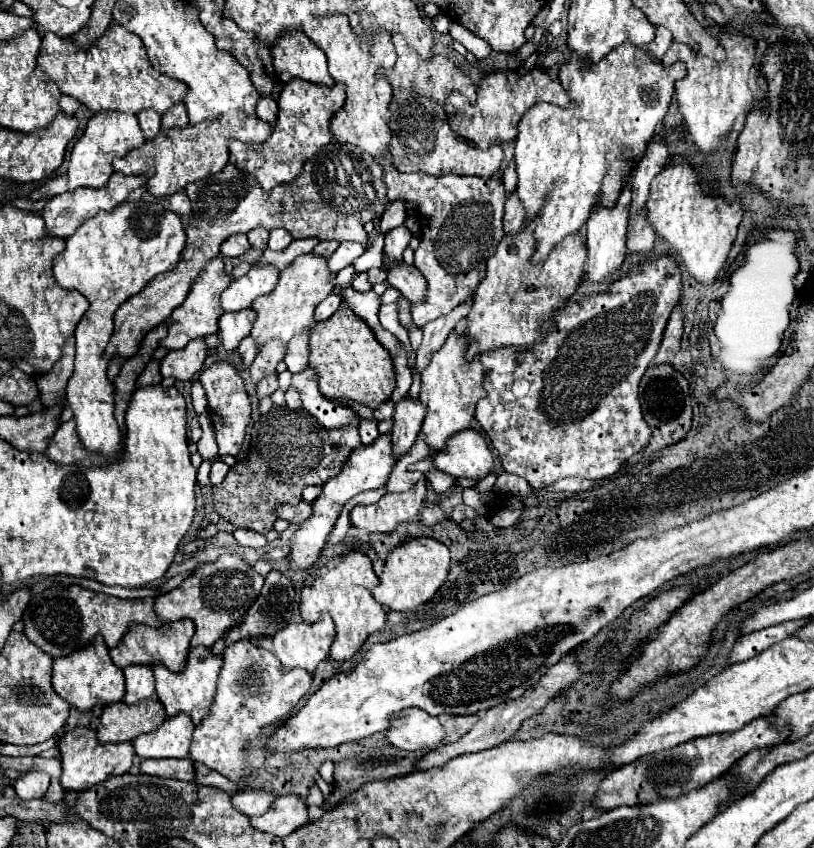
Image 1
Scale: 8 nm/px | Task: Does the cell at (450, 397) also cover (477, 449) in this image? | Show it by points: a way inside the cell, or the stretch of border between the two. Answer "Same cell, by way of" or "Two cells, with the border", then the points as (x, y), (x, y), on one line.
Two cells, with the border (435, 452), (445, 450), (449, 438), (470, 428)

